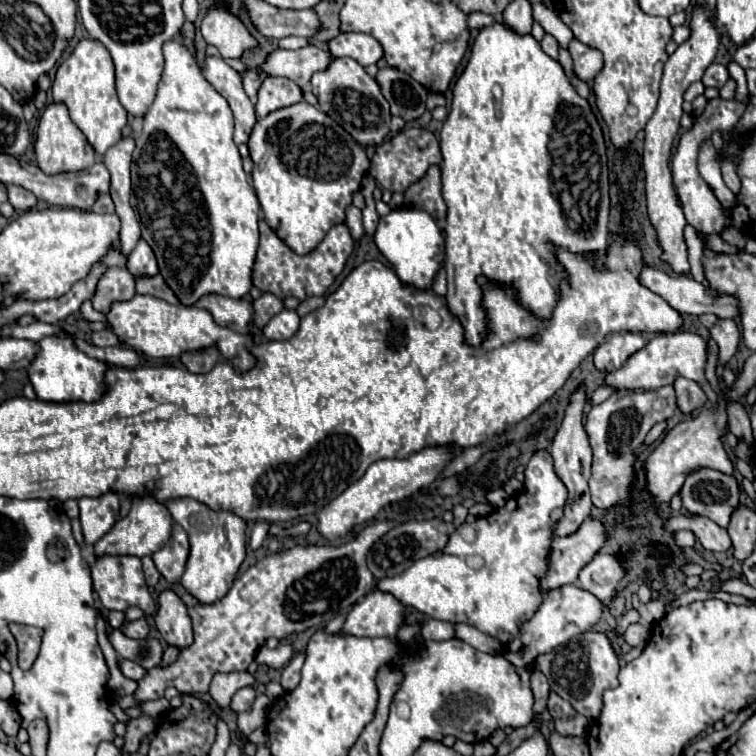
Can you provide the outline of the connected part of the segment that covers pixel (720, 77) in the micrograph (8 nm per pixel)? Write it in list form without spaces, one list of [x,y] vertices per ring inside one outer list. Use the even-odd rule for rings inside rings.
[[[711,63],[703,75],[703,85],[705,87],[715,87],[715,89],[721,89],[729,79],[729,73],[723,65],[719,63]]]

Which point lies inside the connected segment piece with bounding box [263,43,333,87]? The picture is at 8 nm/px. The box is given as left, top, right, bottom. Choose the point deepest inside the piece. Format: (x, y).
(299, 66)

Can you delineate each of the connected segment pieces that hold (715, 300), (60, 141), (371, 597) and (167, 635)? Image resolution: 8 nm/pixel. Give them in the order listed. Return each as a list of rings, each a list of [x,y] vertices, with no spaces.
[[[643,265],[641,267],[641,273],[639,273],[639,281],[641,285],[645,285],[647,289],[651,289],[653,293],[657,293],[659,297],[663,297],[675,311],[679,313],[687,313],[687,315],[703,315],[703,313],[713,313],[721,319],[735,319],[739,315],[739,309],[737,309],[737,301],[733,297],[721,297],[717,295],[713,289],[709,287],[703,287],[701,283],[697,283],[693,277],[669,277],[667,273],[663,271],[657,271],[649,265]]]
[[[49,105],[39,121],[39,131],[37,131],[37,141],[35,141],[35,155],[37,155],[37,165],[43,173],[55,175],[55,173],[67,173],[67,171],[79,171],[87,169],[95,163],[95,151],[85,139],[85,135],[77,129],[77,125],[71,121],[67,107],[65,105]]]
[[[371,591],[365,595],[361,601],[355,603],[355,607],[349,611],[341,635],[353,635],[353,637],[395,637],[397,629],[403,625],[401,617],[405,613],[405,605],[401,605],[393,595],[383,593],[383,591]]]
[[[163,591],[159,595],[159,611],[155,615],[155,623],[159,633],[171,647],[177,647],[181,651],[191,645],[193,631],[187,607],[173,591]]]

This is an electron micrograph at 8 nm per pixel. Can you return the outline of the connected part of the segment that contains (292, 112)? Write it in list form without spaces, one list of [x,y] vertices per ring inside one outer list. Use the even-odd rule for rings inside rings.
[[[305,101],[277,109],[267,117],[257,119],[247,147],[253,159],[251,177],[265,213],[265,221],[271,225],[271,229],[275,229],[275,233],[279,233],[289,249],[295,249],[295,253],[311,253],[311,249],[323,241],[331,225],[345,221],[345,209],[351,205],[353,193],[361,187],[363,175],[369,171],[369,159],[363,147],[331,117]]]

